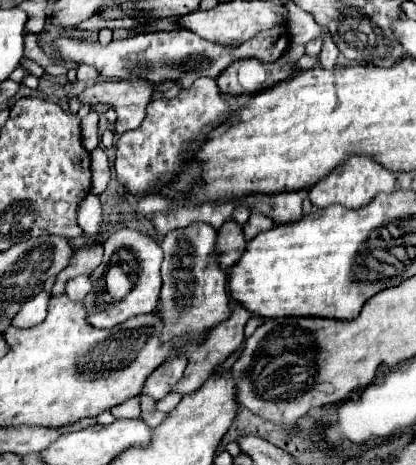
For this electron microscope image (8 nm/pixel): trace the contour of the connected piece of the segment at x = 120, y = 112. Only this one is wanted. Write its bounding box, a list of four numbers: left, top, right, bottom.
[79,72,155,134]

